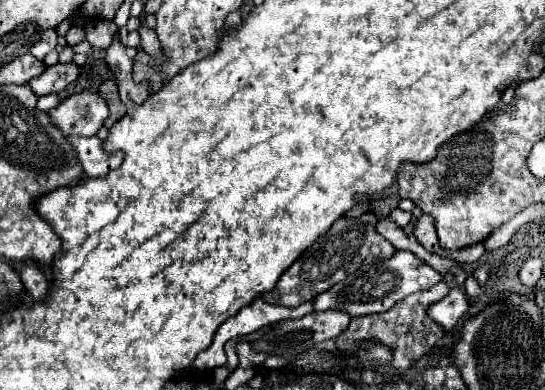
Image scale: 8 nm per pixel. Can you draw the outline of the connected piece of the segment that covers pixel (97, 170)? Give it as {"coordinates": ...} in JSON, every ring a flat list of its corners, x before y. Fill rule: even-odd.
{"coordinates":[[69,136,69,144,73,146,79,164,83,166,85,174,89,178,101,178,109,170,117,168,121,164,121,152,107,154,101,148,101,140,97,136,93,138,81,138,81,136]]}

